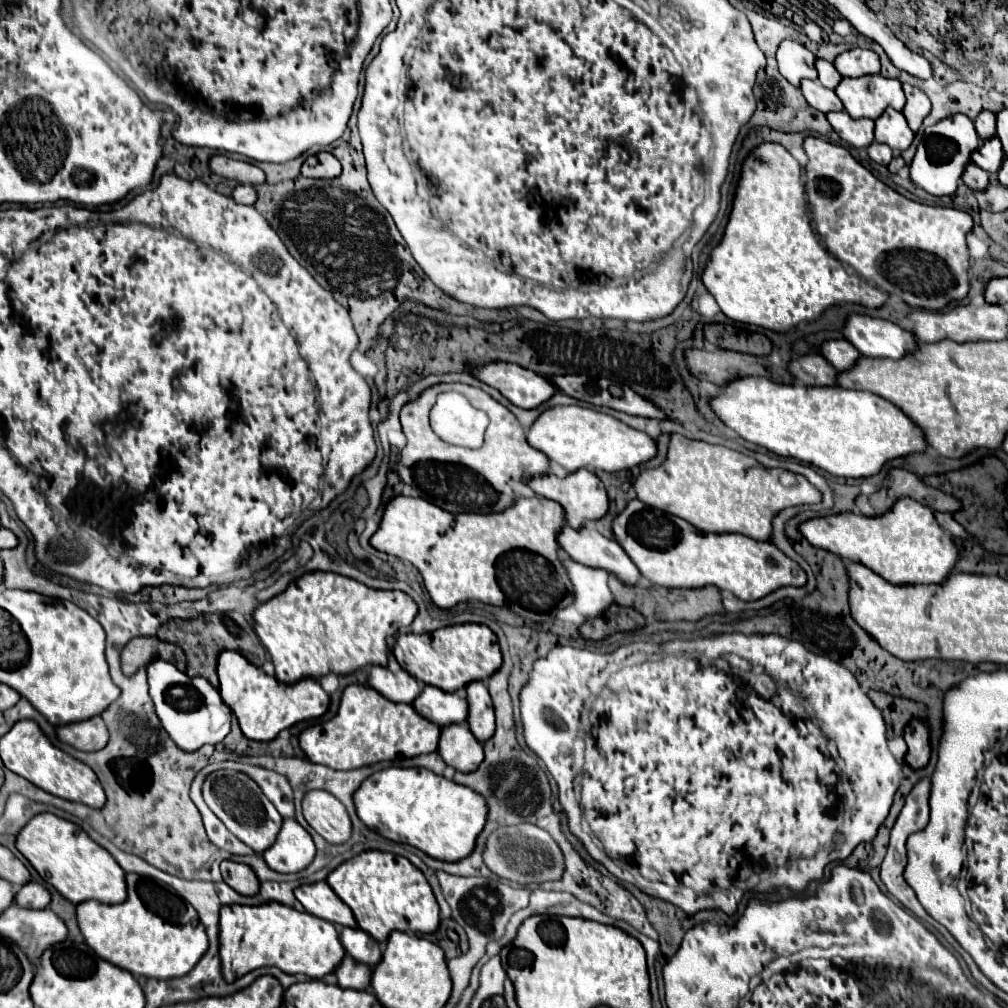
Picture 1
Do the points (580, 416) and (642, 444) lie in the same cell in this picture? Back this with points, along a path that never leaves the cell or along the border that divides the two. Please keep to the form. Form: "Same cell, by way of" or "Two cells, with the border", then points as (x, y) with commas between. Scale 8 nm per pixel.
Same cell, by way of (611, 436)

